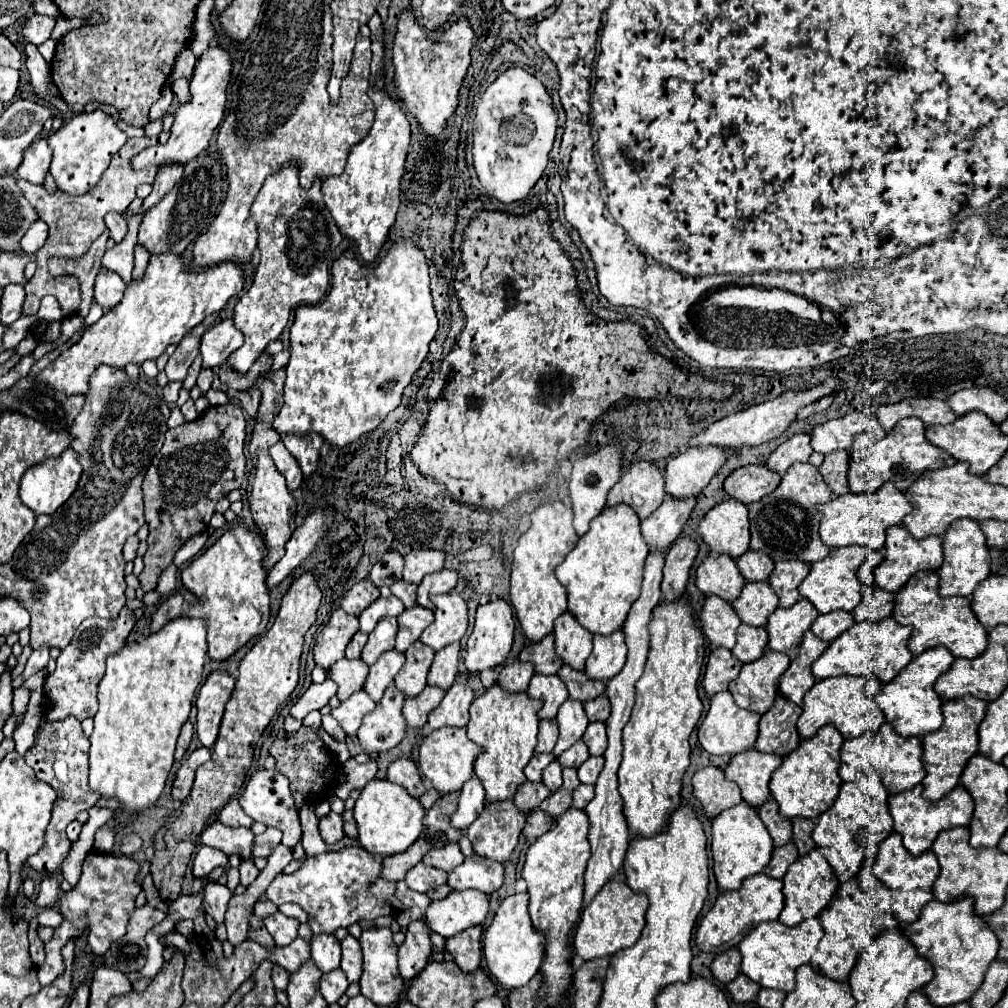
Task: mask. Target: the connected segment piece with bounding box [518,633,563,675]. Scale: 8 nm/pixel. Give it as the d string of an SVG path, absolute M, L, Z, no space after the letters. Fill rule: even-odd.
M553 633L545 635L537 643L531 643L531 653L530 646L527 646L522 650L518 658L523 662L533 661L535 671L545 673L545 675L555 675L563 665L561 657L555 653L555 637L553 637Z

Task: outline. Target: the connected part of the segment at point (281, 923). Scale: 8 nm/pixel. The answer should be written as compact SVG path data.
M277 911L277 913L271 915L271 917L267 917L263 923L265 923L267 931L273 935L277 947L285 947L285 945L289 945L289 943L297 937L299 921L293 919L293 917L283 915L281 911Z

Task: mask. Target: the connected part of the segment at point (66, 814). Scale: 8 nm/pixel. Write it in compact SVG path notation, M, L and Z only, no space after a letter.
M67 717L65 721L45 725L35 735L35 745L25 753L25 763L35 771L35 775L49 783L59 795L53 807L53 817L45 835L45 847L39 849L37 855L29 857L29 865L37 871L57 871L63 859L71 851L71 841L65 835L65 827L75 819L75 815L83 809L91 809L97 803L97 793L93 793L87 785L87 761L89 761L89 739L81 731L81 723L75 717Z

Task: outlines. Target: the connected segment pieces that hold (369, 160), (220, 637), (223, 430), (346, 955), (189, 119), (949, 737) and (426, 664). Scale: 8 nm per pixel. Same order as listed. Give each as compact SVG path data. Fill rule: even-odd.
M371 87L369 91L375 103L375 123L365 137L365 141L357 143L347 159L345 171L339 177L329 177L321 185L323 201L339 227L341 235L355 243L361 259L365 263L373 263L387 241L387 233L395 223L395 215L391 209L399 207L399 187L403 177L405 155L409 149L411 123L401 111L401 107L381 89Z
M233 527L221 535L221 539L211 545L207 553L201 553L191 561L181 573L183 585L175 591L153 615L151 631L157 633L165 625L165 607L169 621L175 617L201 617L207 625L209 657L213 661L229 659L237 649L241 649L249 639L263 633L269 623L269 589L267 571L261 567L265 557L265 543L259 533L247 531L243 527Z
M235 403L209 407L203 417L199 415L197 421L179 425L165 433L163 449L153 457L151 467L147 469L143 481L145 493L145 519L149 525L149 549L145 553L145 569L139 575L141 589L153 591L157 585L159 575L173 563L175 553L185 545L185 541L193 535L203 533L209 527L209 519L215 513L215 505L227 497L229 491L239 489L245 481L245 415L243 409Z
M347 935L347 937L341 941L341 951L343 951L341 969L345 971L349 983L359 981L361 971L363 971L363 955L361 955L361 945L359 945L359 941L357 941L355 937Z
M209 47L203 51L203 55L199 57L193 77L191 77L191 101L189 103L179 103L177 111L175 111L175 121L171 127L171 137L165 145L159 147L149 147L141 153L137 153L131 159L133 169L145 169L145 167L157 167L163 169L165 165L185 165L187 161L191 161L193 157L201 155L207 145L209 139L215 131L215 127L223 121L223 113L225 113L225 89L229 85L229 77L231 77L231 57L219 49L219 47Z
M959 697L959 699L947 699L943 703L943 725L941 729L929 733L923 737L923 765L927 769L927 777L923 779L923 797L929 801L939 801L945 797L953 787L959 785L961 773L967 765L967 761L977 753L979 745L979 723L985 717L987 711L987 701L977 699L977 697Z
M415 643L413 647L409 647L405 651L405 665L401 669L401 673L395 677L395 687L405 693L407 697L417 697L423 689L425 689L425 677L429 673L429 667L431 667L431 661L433 661L433 651L423 645L423 643ZM415 651L423 651L425 659L423 661L417 661L415 659Z

